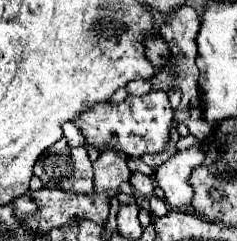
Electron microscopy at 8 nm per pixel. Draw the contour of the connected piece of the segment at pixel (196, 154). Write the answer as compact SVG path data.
M196 143L190 149L178 151L174 157L170 157L166 163L162 163L156 169L156 181L158 187L166 193L166 201L172 207L186 207L192 201L192 185L190 185L190 173L192 169L202 163L204 159L202 145Z

